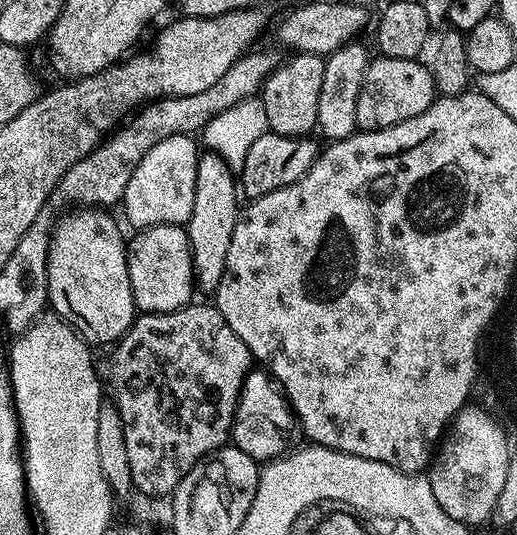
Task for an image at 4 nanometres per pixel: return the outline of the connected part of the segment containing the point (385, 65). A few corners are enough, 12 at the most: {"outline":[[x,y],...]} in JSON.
{"outline":[[380,55],[364,69],[356,126],[377,131],[428,108],[419,61]]}

